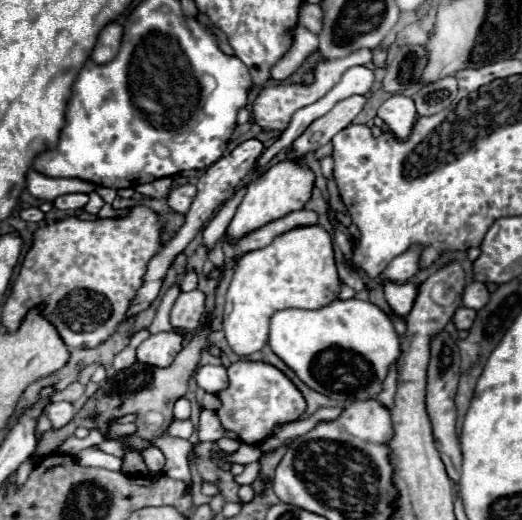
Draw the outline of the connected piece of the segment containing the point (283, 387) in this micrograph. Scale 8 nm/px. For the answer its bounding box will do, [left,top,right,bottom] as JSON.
[216,360,306,444]

